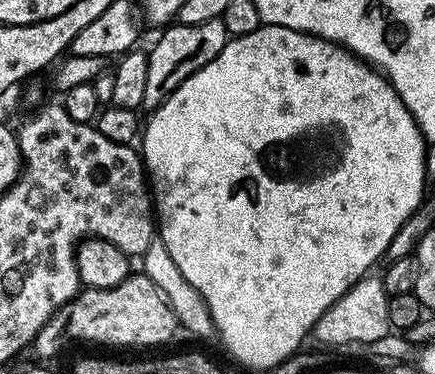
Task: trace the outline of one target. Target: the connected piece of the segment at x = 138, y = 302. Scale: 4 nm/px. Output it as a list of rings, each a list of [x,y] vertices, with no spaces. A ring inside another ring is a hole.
[[[132,272],[116,288],[89,288],[79,289],[78,294],[66,305],[61,306],[44,324],[44,328],[34,338],[32,350],[42,358],[54,358],[62,350],[62,345],[69,338],[79,338],[82,342],[99,342],[102,346],[162,346],[174,338],[174,333],[179,333],[180,327],[168,300],[148,280],[148,276],[141,272]]]

